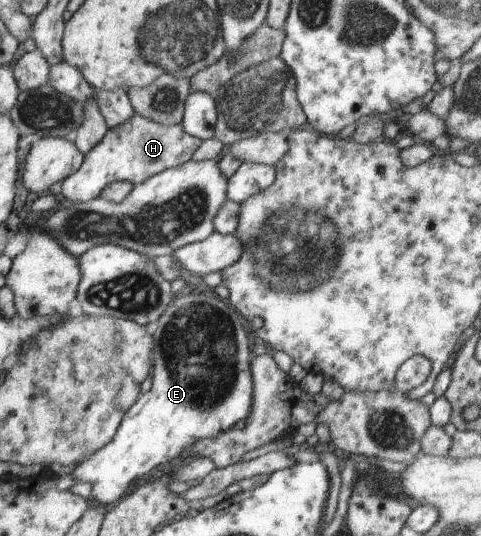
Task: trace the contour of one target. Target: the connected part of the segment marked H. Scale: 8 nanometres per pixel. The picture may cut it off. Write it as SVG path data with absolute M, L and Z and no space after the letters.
M134 113L126 123L109 129L96 146L84 155L80 169L66 177L62 183L60 199L65 203L80 203L96 199L106 185L129 181L138 185L173 167L192 160L202 145L202 140L184 131L181 123L162 125L140 113Z

